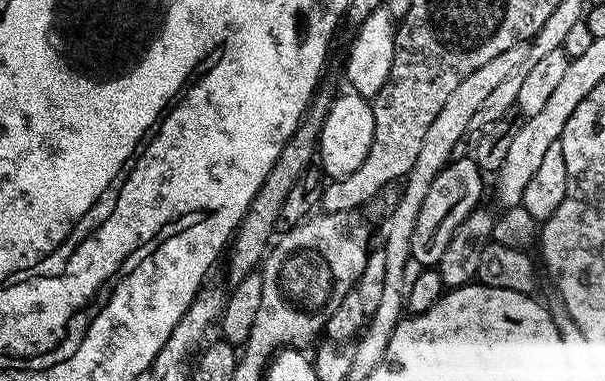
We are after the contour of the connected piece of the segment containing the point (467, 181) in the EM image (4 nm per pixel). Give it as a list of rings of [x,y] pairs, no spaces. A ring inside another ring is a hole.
[[[472,157],[454,158],[431,181],[431,189],[427,189],[427,197],[423,201],[423,209],[419,209],[419,217],[415,220],[415,233],[411,233],[410,260],[425,269],[436,268],[439,257],[447,249],[451,237],[455,237],[455,229],[463,225],[463,221],[472,211],[478,210],[481,194],[485,191],[483,172]]]

